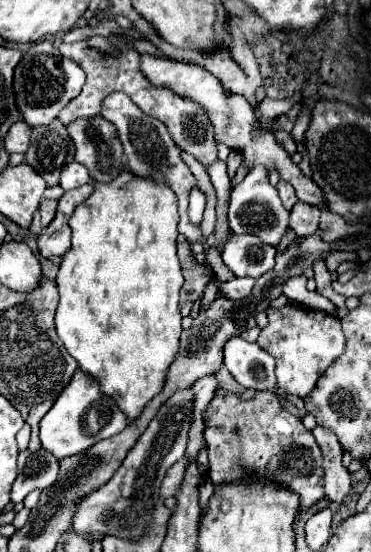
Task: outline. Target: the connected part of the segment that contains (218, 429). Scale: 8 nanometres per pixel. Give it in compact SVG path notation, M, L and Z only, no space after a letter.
M258 391L254 399L218 393L206 409L208 421L204 439L210 453L210 479L214 485L240 479L242 471L256 471L282 483L300 495L300 511L324 497L322 489L322 455L314 435L306 431L302 421L288 415L280 407L280 399L272 391Z

